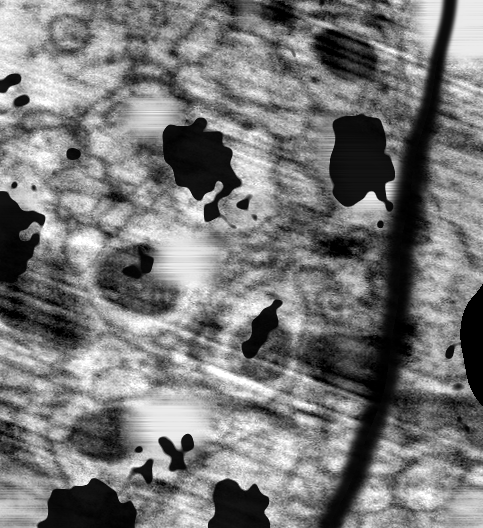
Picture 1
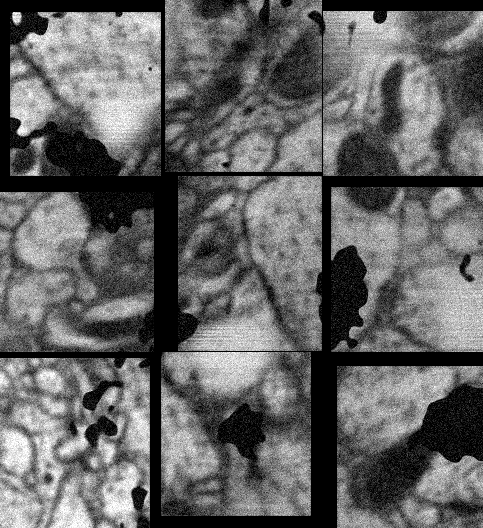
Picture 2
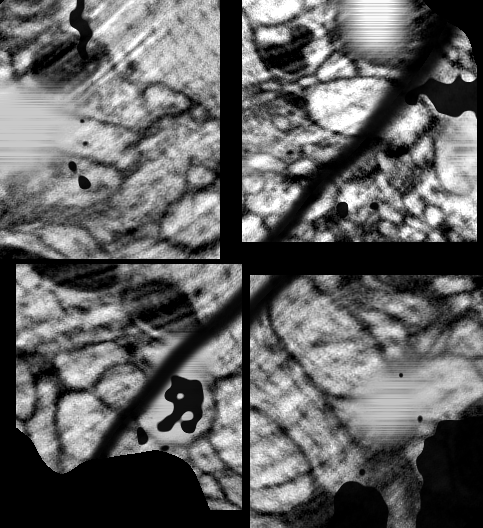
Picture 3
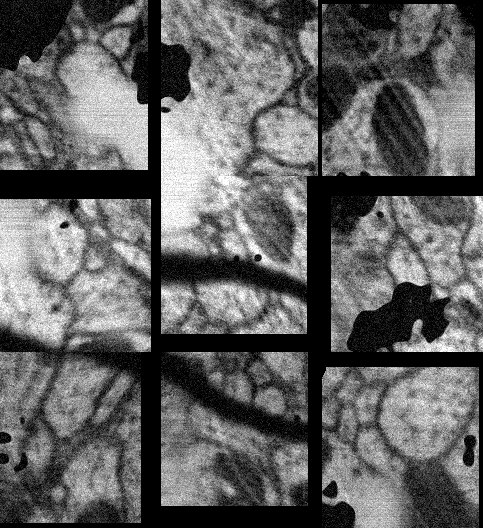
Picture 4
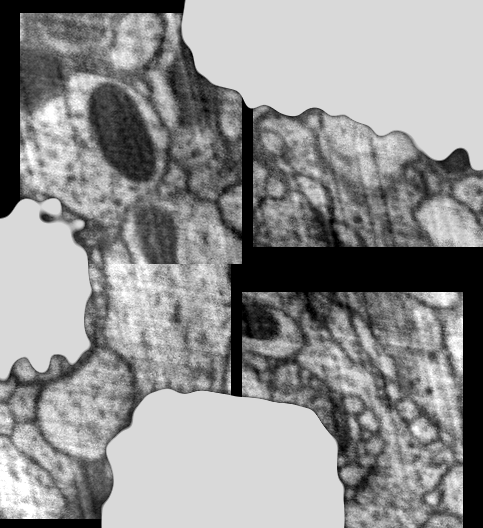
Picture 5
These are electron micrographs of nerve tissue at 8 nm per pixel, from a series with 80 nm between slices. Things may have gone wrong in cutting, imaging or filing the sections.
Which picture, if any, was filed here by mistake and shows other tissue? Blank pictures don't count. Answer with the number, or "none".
1

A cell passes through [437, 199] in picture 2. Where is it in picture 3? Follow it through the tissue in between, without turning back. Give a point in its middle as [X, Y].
[79, 368]

